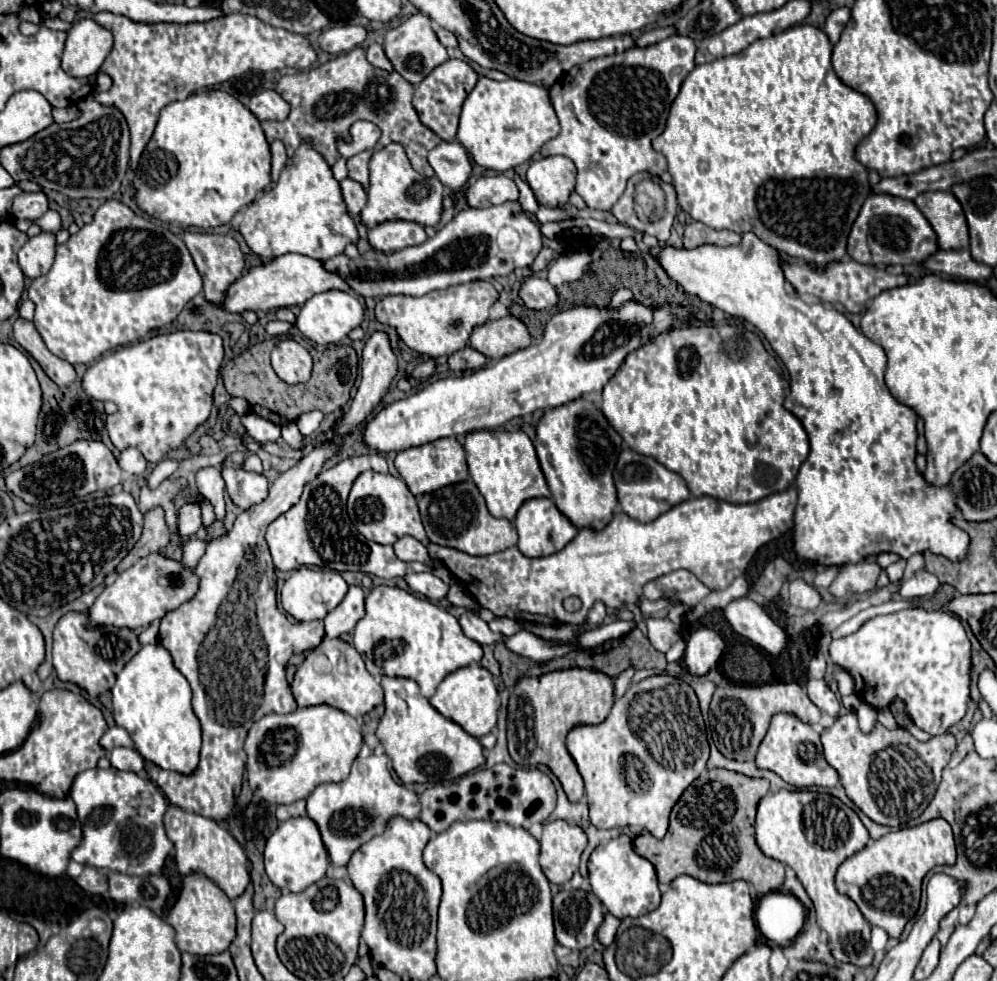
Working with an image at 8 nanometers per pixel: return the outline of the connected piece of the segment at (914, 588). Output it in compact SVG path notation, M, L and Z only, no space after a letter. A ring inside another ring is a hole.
M918 571L910 581L902 583L902 597L904 599L914 599L922 595L934 595L934 591L940 587L936 575L928 571Z

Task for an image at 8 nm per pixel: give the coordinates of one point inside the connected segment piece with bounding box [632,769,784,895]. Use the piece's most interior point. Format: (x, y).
(711, 836)

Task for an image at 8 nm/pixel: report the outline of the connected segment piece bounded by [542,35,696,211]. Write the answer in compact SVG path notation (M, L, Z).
M672 35L648 47L632 47L620 55L598 57L576 65L548 89L552 107L560 121L560 133L542 145L542 155L564 155L574 161L578 169L576 193L590 209L610 211L634 173L648 171L652 175L662 175L668 169L666 157L652 149L652 139L664 131L668 109L676 99L684 77L694 69L694 53L696 45L690 37Z

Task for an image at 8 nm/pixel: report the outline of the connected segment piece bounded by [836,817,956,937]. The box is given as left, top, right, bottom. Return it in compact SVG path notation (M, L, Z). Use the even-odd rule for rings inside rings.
M938 817L870 841L838 867L836 889L860 907L870 925L882 927L890 937L900 937L906 921L916 915L924 875L936 865L954 865L954 861L956 845L952 829L948 821Z

